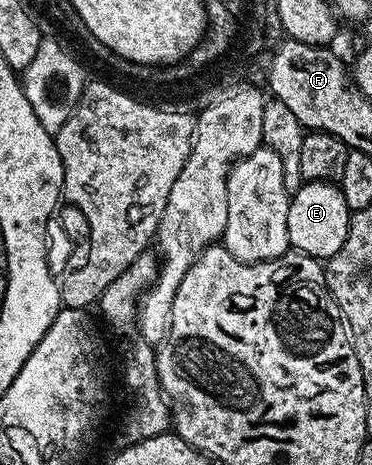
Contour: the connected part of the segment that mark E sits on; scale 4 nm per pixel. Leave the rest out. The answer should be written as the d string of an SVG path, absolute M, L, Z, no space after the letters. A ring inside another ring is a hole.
M301 183L297 191L291 192L288 201L286 229L290 229L289 248L315 259L326 261L342 249L348 236L352 216L336 183Z

